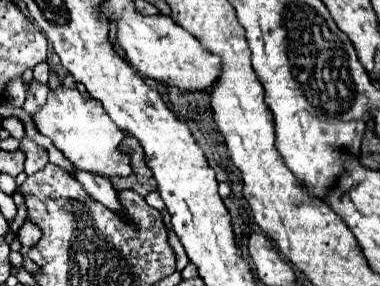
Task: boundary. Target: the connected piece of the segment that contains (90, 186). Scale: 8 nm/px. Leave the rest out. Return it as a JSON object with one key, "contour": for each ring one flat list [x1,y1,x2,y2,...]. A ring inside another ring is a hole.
{"contour":[[74,170,70,172,82,186,84,190,98,202,102,202,104,206,108,206,114,212,120,212,120,204,118,204,118,192,114,190,110,180,104,180,102,176,84,172,84,170]]}

